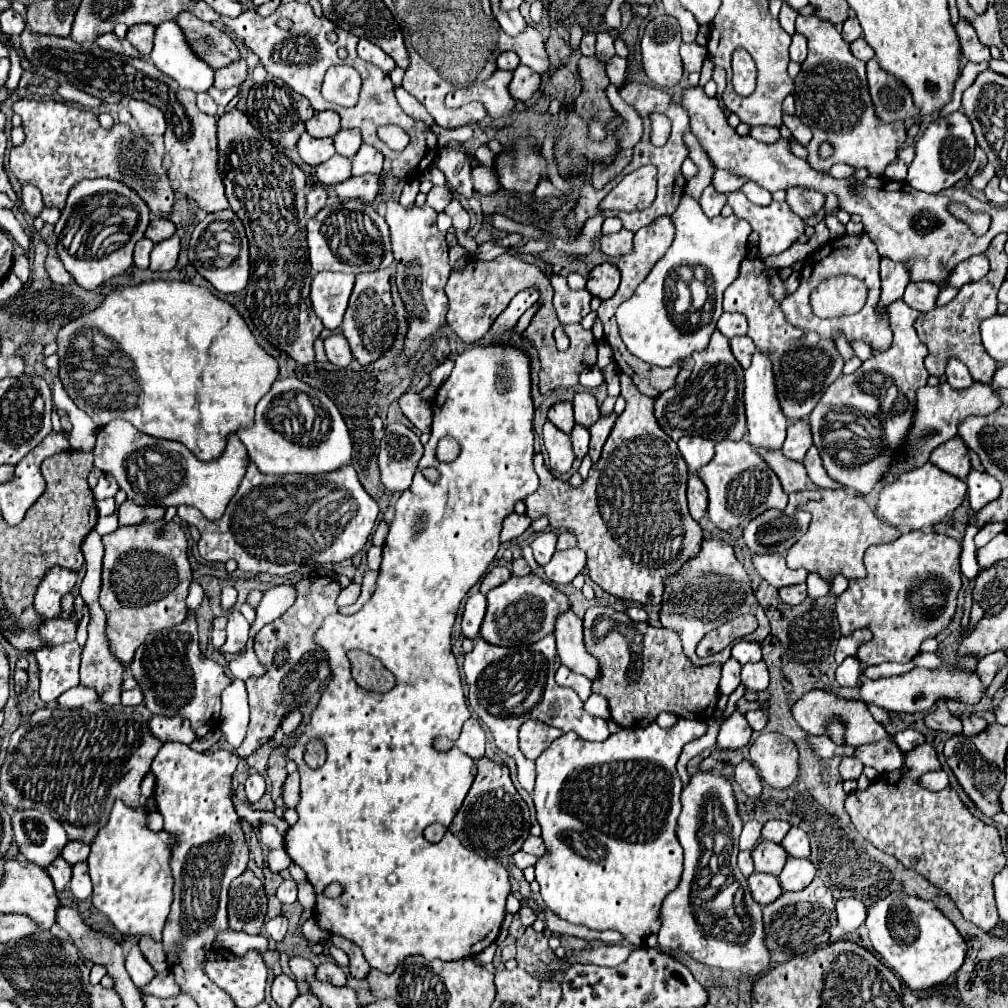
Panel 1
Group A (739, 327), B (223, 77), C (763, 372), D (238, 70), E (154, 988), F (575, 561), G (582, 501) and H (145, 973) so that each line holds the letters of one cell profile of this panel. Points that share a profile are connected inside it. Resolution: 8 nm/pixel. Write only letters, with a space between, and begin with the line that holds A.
A
B D
C
E
F
G
H

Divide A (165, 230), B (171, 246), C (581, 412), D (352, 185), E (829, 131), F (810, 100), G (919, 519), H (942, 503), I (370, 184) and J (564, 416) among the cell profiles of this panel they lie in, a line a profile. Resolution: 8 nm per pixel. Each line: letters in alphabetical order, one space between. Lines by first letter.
A
B
C
D I
E F
G H
J

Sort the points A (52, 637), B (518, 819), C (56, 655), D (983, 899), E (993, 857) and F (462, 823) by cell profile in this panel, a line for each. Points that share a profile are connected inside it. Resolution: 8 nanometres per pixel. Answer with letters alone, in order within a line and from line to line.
A
B F
C
D E

